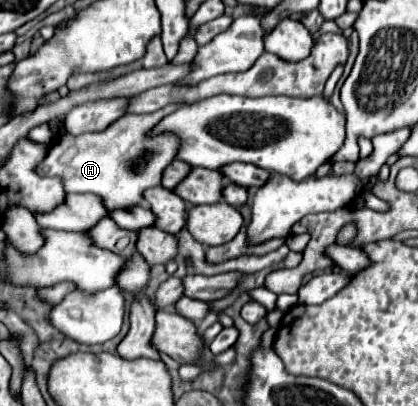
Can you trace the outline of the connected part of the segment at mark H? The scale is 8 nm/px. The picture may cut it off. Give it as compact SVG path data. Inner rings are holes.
M171 105L169 109L147 115L129 113L99 133L65 135L61 137L63 143L53 145L47 157L37 165L37 175L59 177L67 193L93 193L101 197L107 209L139 205L141 193L149 187L157 187L163 169L177 157L177 141L173 141L173 137L147 137L147 131L165 117L165 113L177 107L181 105Z

